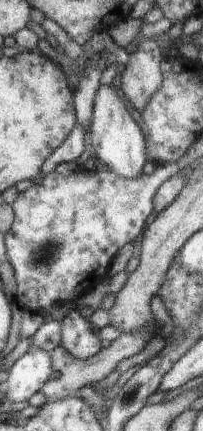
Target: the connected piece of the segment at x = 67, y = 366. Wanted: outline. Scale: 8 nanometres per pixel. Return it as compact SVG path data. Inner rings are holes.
M144 332L138 334L121 334L116 339L112 339L108 347L102 347L93 358L87 359L86 361L75 358L60 345L50 352L53 372L50 379L42 386L40 392L44 393L47 398L50 397L50 399L55 401L55 399L61 400L69 395L76 394L84 386L92 386L96 382L101 382L102 379L108 377L116 369L120 361L140 353L150 339L152 338L149 335L145 337Z

